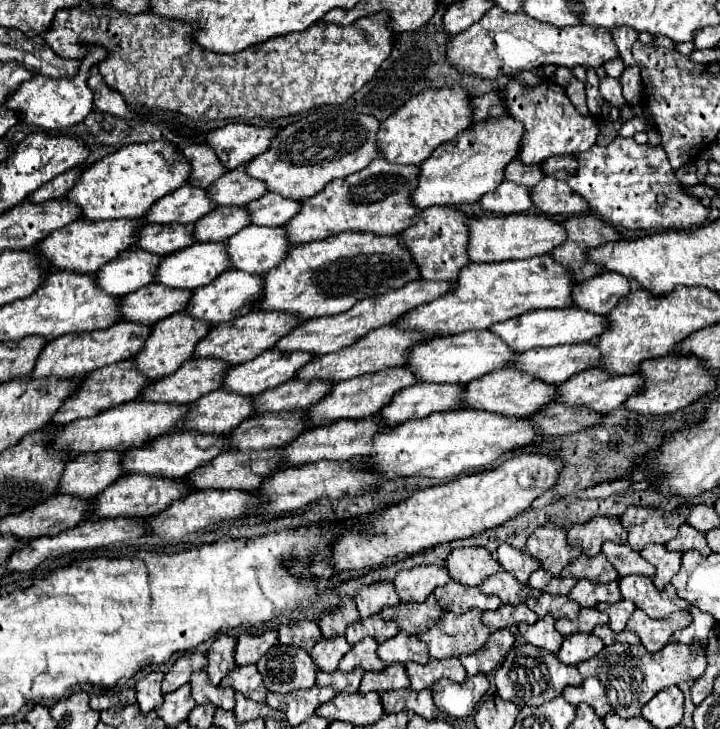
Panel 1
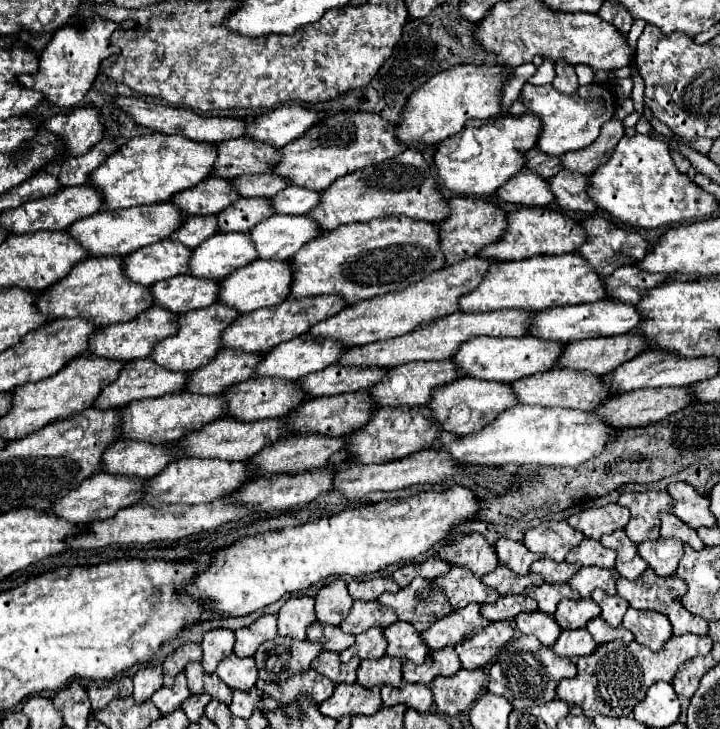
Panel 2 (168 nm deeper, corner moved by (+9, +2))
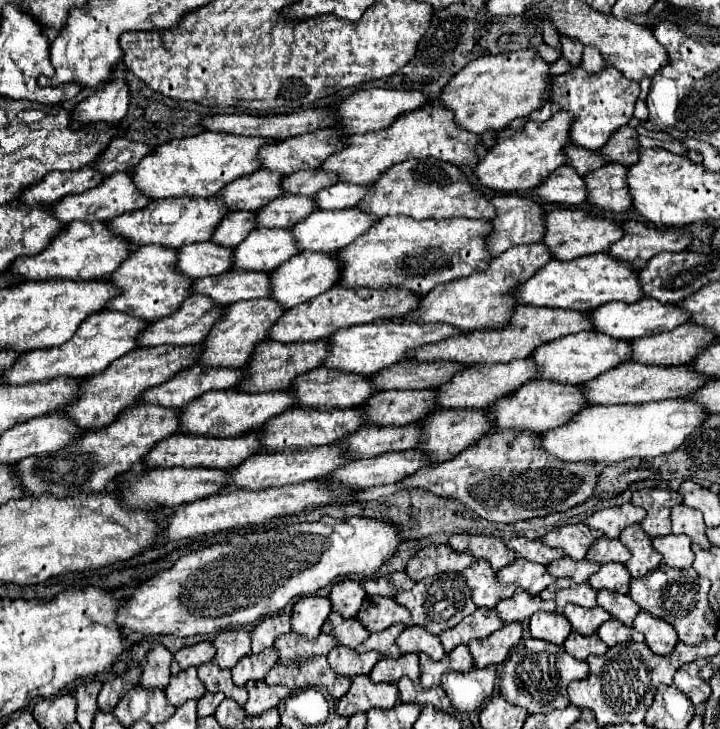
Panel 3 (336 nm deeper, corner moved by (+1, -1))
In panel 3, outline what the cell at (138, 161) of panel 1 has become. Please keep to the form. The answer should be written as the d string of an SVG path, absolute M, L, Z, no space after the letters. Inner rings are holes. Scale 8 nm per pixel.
M200 133L196 137L174 139L156 147L138 167L134 167L132 179L136 187L148 199L166 199L166 197L214 197L226 183L256 171L258 165L258 147L270 143L258 137L238 137L228 133Z

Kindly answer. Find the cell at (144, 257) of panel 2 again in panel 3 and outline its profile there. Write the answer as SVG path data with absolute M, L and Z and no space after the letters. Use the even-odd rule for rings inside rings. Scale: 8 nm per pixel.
M208 241L208 243L192 243L180 247L178 261L174 267L184 277L198 279L198 277L226 273L230 265L232 265L230 249Z

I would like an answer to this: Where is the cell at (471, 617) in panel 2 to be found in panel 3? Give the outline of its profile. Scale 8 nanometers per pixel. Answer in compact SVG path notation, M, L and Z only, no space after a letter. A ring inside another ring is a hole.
M478 607L472 615L462 619L462 623L458 623L456 627L442 631L440 641L446 649L446 653L450 653L454 647L458 647L462 643L470 643L472 639L484 639L486 635L498 631L502 625L504 623L498 619L496 609Z

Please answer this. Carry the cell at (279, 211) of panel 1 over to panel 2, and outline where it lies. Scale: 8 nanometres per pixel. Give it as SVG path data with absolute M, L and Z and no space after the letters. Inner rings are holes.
M288 186L270 200L276 214L308 214L320 204L320 192L302 186Z

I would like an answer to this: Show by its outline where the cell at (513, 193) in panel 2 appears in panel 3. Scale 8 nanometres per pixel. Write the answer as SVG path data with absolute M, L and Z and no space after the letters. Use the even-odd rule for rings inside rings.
M568 165L558 167L532 191L542 203L580 205L586 201L586 185L582 183L582 177Z

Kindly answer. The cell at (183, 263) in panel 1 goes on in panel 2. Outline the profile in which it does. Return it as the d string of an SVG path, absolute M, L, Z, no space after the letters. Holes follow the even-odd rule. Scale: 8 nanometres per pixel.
M218 232L202 246L194 248L190 258L190 274L198 278L222 280L236 268L258 258L254 242L244 232Z

